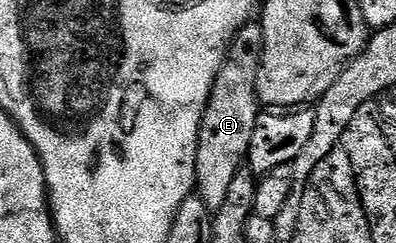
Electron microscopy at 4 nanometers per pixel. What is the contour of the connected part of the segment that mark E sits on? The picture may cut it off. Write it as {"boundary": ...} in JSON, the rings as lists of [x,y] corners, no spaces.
{"boundary":[[[247,24],[234,35],[234,43],[224,55],[225,61],[218,70],[210,89],[210,99],[202,113],[202,127],[198,133],[196,152],[196,194],[212,212],[224,204],[224,196],[232,184],[232,176],[243,169],[244,159],[250,153],[252,128],[260,113],[256,92],[258,69],[264,52],[264,32],[261,25]]]}

